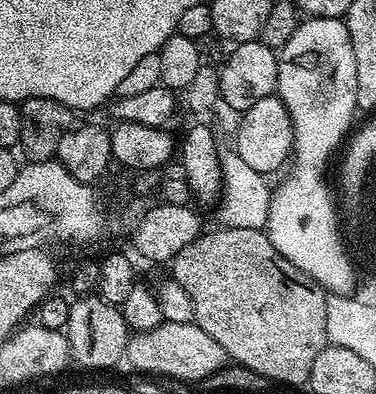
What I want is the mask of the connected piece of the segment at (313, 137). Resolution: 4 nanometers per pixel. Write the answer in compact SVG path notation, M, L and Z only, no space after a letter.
M315 16L313 18L306 18L301 21L296 30L296 34L292 34L292 38L288 38L288 42L278 52L278 86L276 89L276 95L284 102L284 106L288 110L290 115L290 121L292 122L292 130L294 131L294 150L292 153L292 165L294 164L294 176L290 176L283 182L279 188L275 187L272 192L272 199L270 202L270 213L266 219L266 227L264 229L267 236L269 236L272 246L276 246L277 252L282 256L288 258L290 262L301 272L308 274L314 281L323 287L328 287L338 292L348 292L353 289L355 267L351 258L344 258L342 256L342 250L340 245L343 241L340 239L340 224L336 219L334 221L334 202L336 206L336 200L330 197L330 188L326 185L322 175L326 172L326 163L330 160L330 155L338 148L338 143L347 139L348 133L346 131L350 128L350 123L354 120L354 112L359 111L358 107L358 95L356 94L356 54L352 50L352 38L348 34L346 29L345 19L339 18L333 20L332 18L324 18L323 16Z

